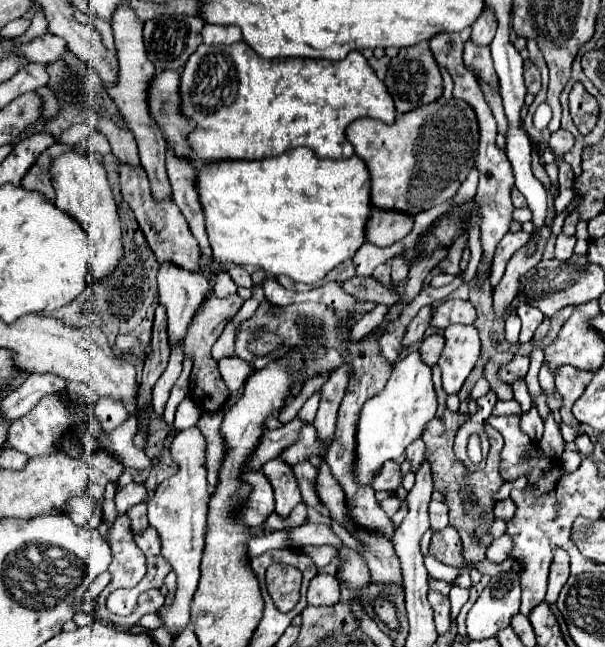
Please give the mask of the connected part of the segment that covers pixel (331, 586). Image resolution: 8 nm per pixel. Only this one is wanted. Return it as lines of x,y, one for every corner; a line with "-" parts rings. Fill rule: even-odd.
318,573
308,585
308,605
334,605
340,599
340,583
334,575

